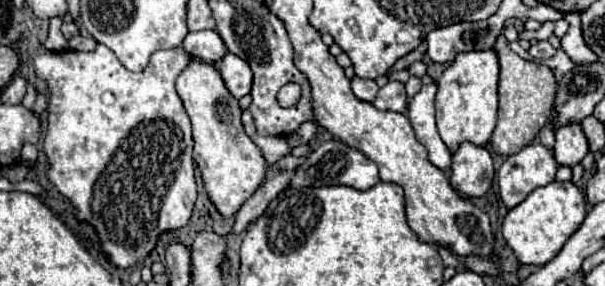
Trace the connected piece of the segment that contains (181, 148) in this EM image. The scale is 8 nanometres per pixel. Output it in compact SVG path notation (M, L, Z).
M103 44L93 52L47 52L35 58L37 74L51 88L49 128L43 150L49 158L49 180L71 200L79 220L95 226L103 252L119 268L143 264L157 244L157 236L171 228L187 226L193 214L197 184L193 176L191 122L175 90L177 76L191 56L183 48L159 50L141 72L127 70Z

